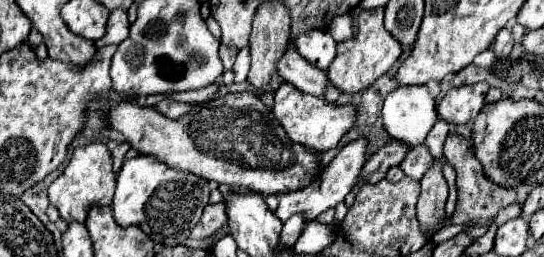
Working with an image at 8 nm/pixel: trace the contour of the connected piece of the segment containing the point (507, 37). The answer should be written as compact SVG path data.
M507 29L499 31L499 33L497 33L497 37L495 37L495 45L493 45L495 57L497 57L497 59L509 57L509 53L511 53L511 47L513 47L513 39L511 39L511 33L509 33Z

